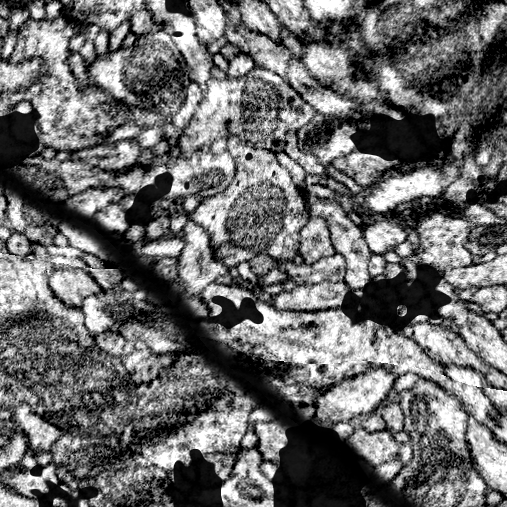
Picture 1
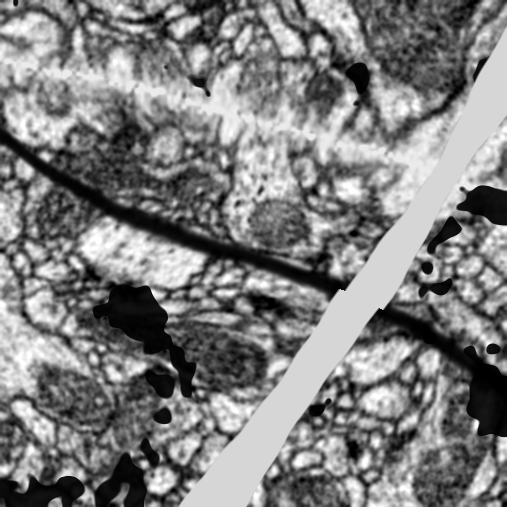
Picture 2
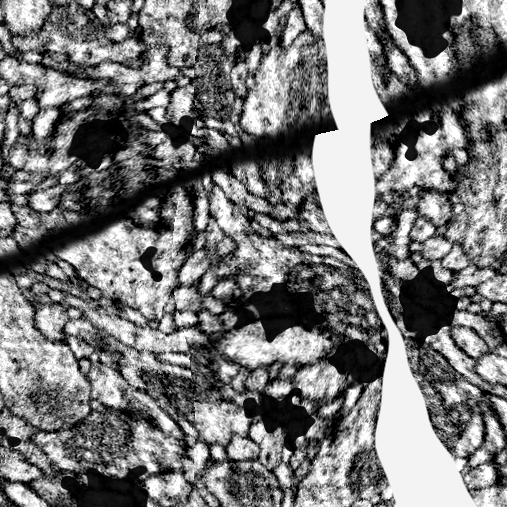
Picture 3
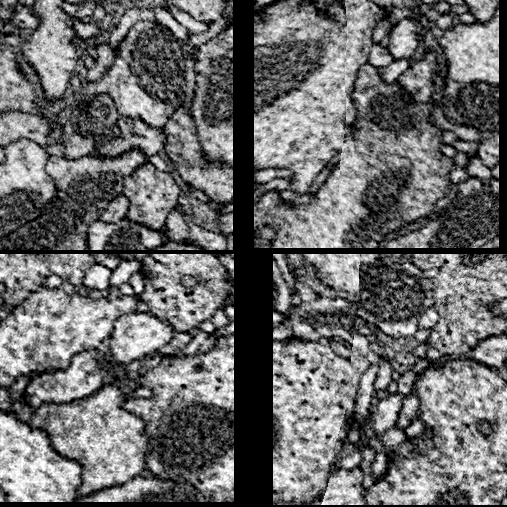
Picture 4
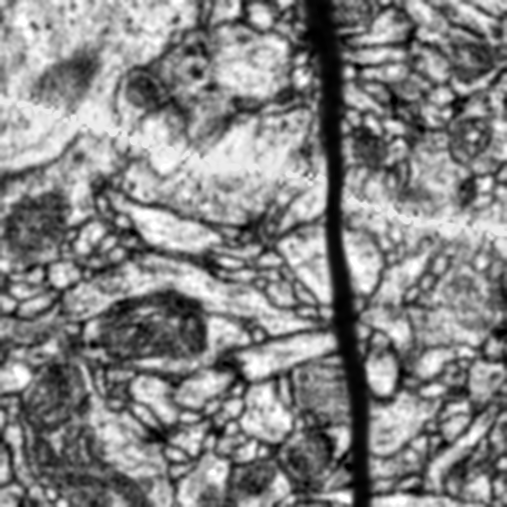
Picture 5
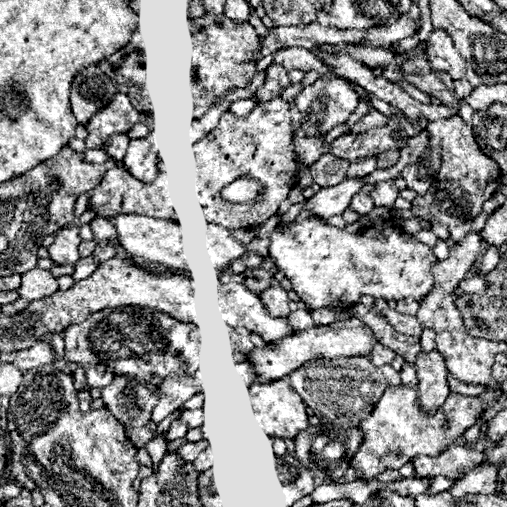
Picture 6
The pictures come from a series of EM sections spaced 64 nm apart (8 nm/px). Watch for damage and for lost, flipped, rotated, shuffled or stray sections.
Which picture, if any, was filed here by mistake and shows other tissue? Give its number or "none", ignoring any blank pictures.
4

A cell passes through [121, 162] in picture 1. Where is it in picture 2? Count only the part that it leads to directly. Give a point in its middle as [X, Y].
[166, 148]

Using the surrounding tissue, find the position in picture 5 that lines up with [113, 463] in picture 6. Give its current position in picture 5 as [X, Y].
[139, 456]

